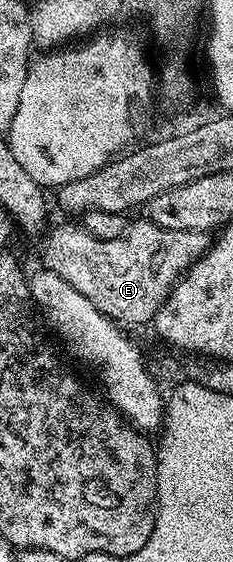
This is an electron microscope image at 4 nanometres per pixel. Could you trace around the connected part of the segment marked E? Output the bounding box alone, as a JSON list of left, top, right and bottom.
[41,217,210,324]

